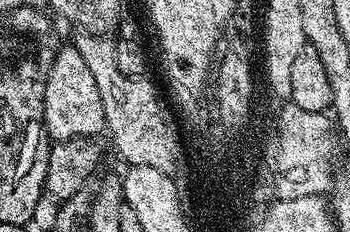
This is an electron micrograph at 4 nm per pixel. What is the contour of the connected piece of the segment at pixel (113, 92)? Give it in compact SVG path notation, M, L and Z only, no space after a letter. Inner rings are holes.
M85 31L77 34L72 43L80 51L92 79L96 79L96 91L100 91L100 103L104 103L106 129L118 148L118 153L127 162L127 166L143 165L156 167L164 175L181 178L182 168L186 165L186 153L182 150L182 137L178 134L178 125L166 118L166 109L158 98L158 89L154 85L145 85L145 80L129 77L116 67L116 41L113 36L99 35Z

